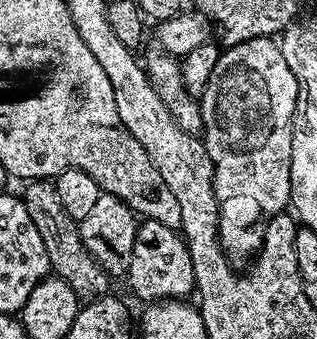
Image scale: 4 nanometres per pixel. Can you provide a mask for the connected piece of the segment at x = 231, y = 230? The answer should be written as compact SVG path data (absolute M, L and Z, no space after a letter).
M256 37L228 46L215 63L215 71L211 71L211 79L207 79L199 104L205 150L213 164L213 190L218 206L224 209L217 224L221 247L226 257L234 262L248 262L263 243L269 218L289 205L291 131L293 116L297 114L297 80L291 67L287 67L287 59L283 59L280 44L273 37Z

